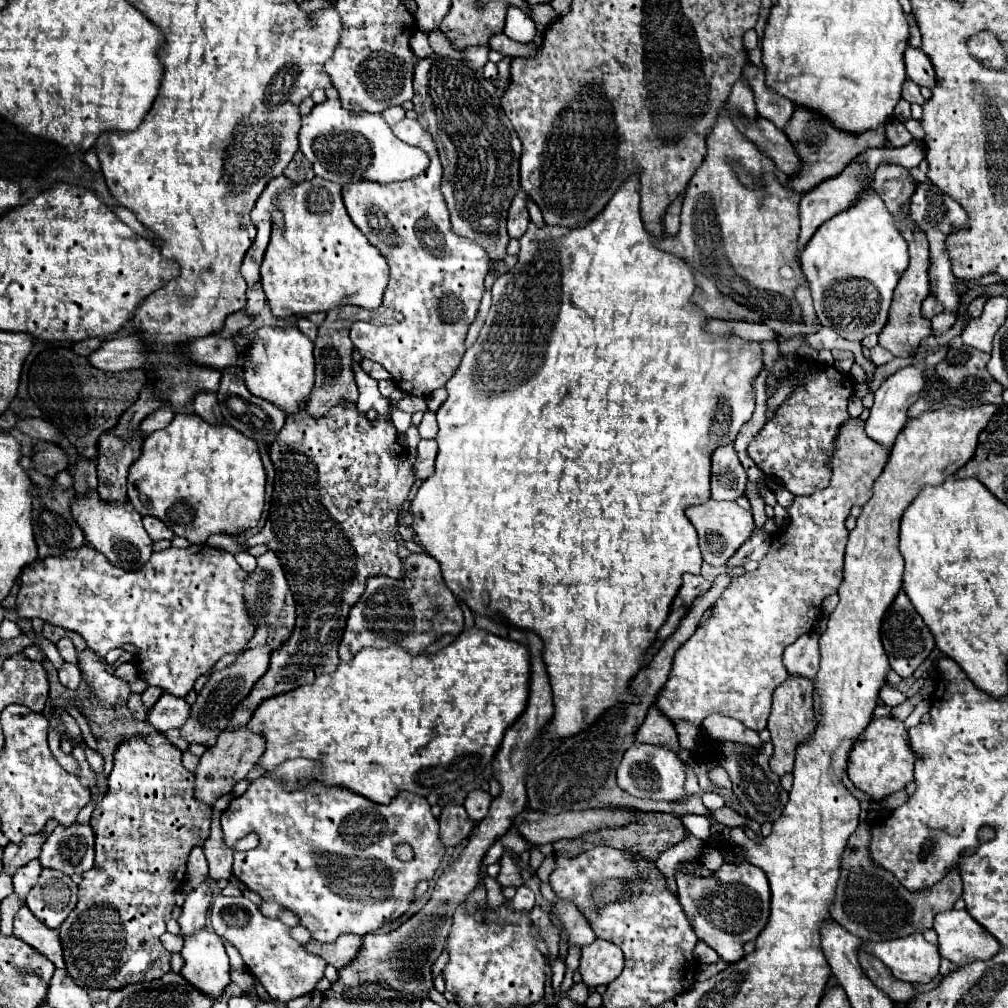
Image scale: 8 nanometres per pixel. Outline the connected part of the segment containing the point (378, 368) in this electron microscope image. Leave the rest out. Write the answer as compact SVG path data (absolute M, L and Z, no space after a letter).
M361 360L361 368L371 376L371 378L375 378L375 380L381 380L381 378L391 378L389 376L389 372L381 366L381 364L377 364L377 362L369 362L369 360Z

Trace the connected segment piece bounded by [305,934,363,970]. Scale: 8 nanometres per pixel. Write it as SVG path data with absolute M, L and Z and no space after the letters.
M345 934L345 936L339 936L335 942L329 942L329 944L311 940L305 944L305 948L309 948L309 952L313 952L313 954L323 956L331 966L341 970L343 966L351 964L357 958L361 944L363 944L363 936Z

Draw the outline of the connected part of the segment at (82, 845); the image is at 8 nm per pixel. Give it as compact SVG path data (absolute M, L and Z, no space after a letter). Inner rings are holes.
M91 824L57 826L41 848L43 868L63 870L65 874L83 874L93 866L95 832Z

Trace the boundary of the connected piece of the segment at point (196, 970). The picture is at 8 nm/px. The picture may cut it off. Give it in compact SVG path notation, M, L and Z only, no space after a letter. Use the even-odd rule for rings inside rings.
M201 928L185 936L181 956L185 960L181 974L195 988L201 988L201 992L209 992L209 996L217 998L231 982L225 944L211 928Z

